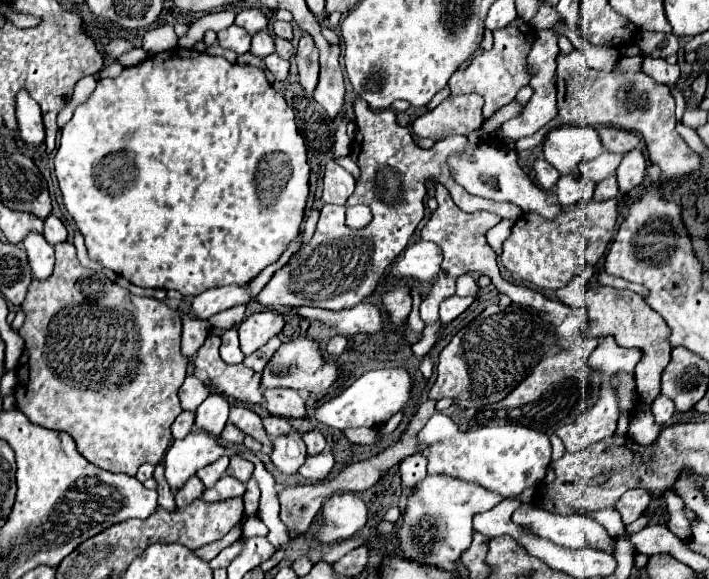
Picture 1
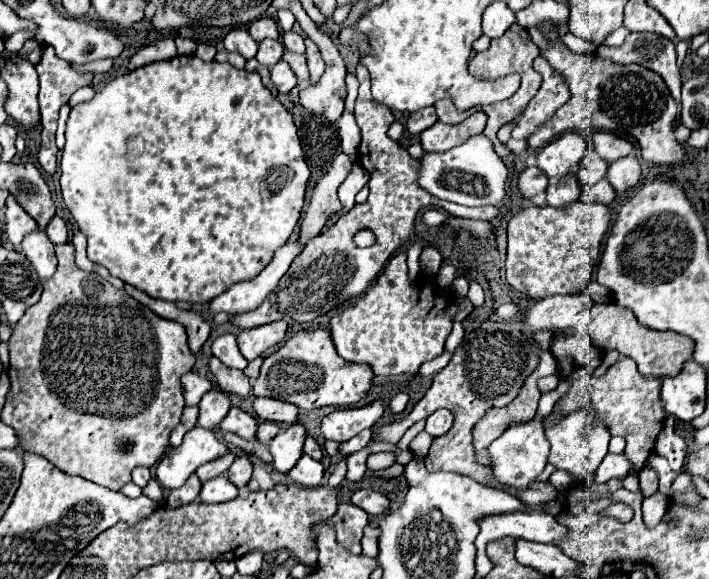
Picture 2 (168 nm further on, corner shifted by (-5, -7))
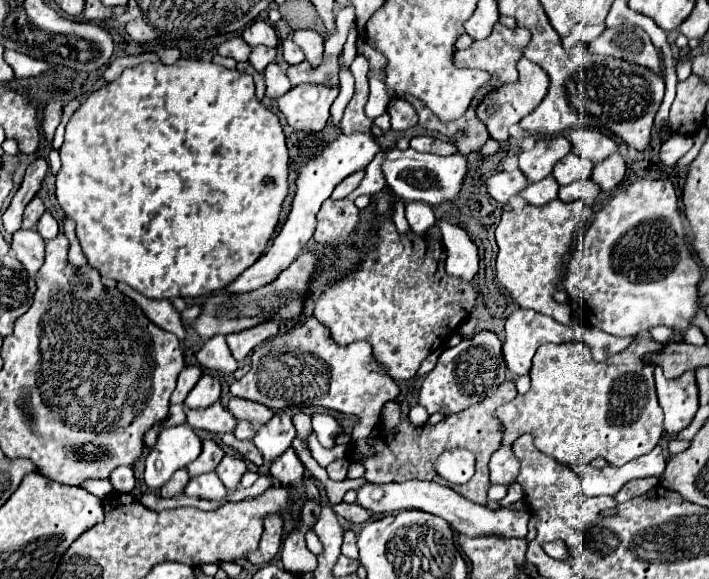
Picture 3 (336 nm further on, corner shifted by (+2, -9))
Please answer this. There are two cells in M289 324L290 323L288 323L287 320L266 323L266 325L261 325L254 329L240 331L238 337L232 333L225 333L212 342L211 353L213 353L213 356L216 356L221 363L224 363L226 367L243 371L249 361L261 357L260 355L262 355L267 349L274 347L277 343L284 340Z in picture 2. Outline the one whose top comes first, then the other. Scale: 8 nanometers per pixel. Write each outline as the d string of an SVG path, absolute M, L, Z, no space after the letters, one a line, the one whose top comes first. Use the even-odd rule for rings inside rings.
M279 320L240 331L240 335L236 337L238 350L247 361L261 357L267 349L284 340L289 324L287 320Z
M225 333L214 340L211 346L211 353L213 353L213 356L216 356L221 363L224 363L226 367L231 367L231 369L243 371L249 363L249 361L242 356L240 350L238 350L236 336L232 333Z

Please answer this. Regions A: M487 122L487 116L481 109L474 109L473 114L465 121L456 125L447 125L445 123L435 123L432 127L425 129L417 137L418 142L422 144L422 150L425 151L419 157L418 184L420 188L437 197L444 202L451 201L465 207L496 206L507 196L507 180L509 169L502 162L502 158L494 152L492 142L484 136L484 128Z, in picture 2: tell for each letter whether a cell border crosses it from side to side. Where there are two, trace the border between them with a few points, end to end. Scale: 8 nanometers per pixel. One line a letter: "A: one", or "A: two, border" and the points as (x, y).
A: two, border (482, 134), (472, 135), (460, 144), (447, 150), (425, 152)

